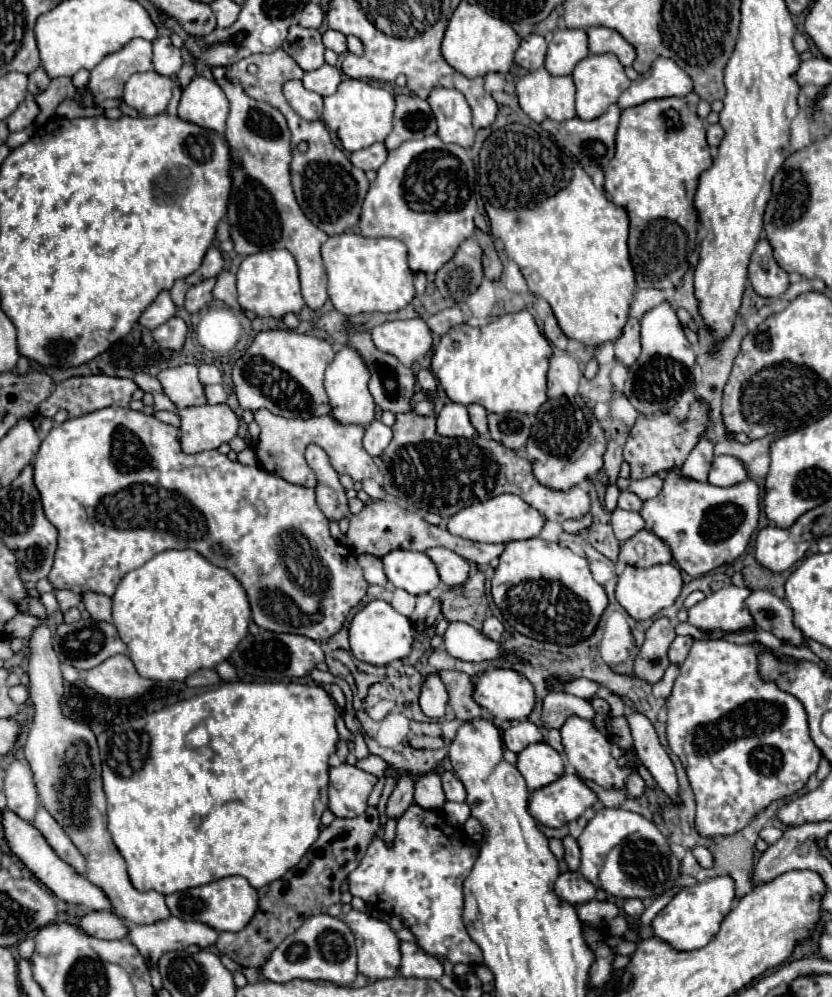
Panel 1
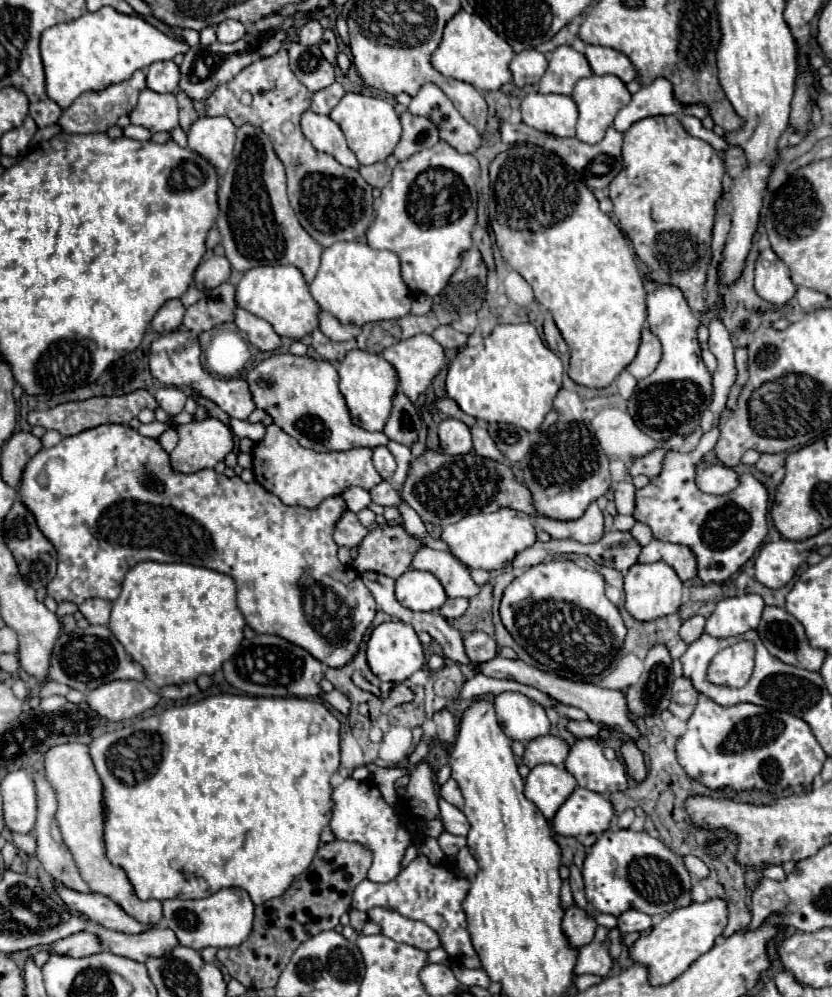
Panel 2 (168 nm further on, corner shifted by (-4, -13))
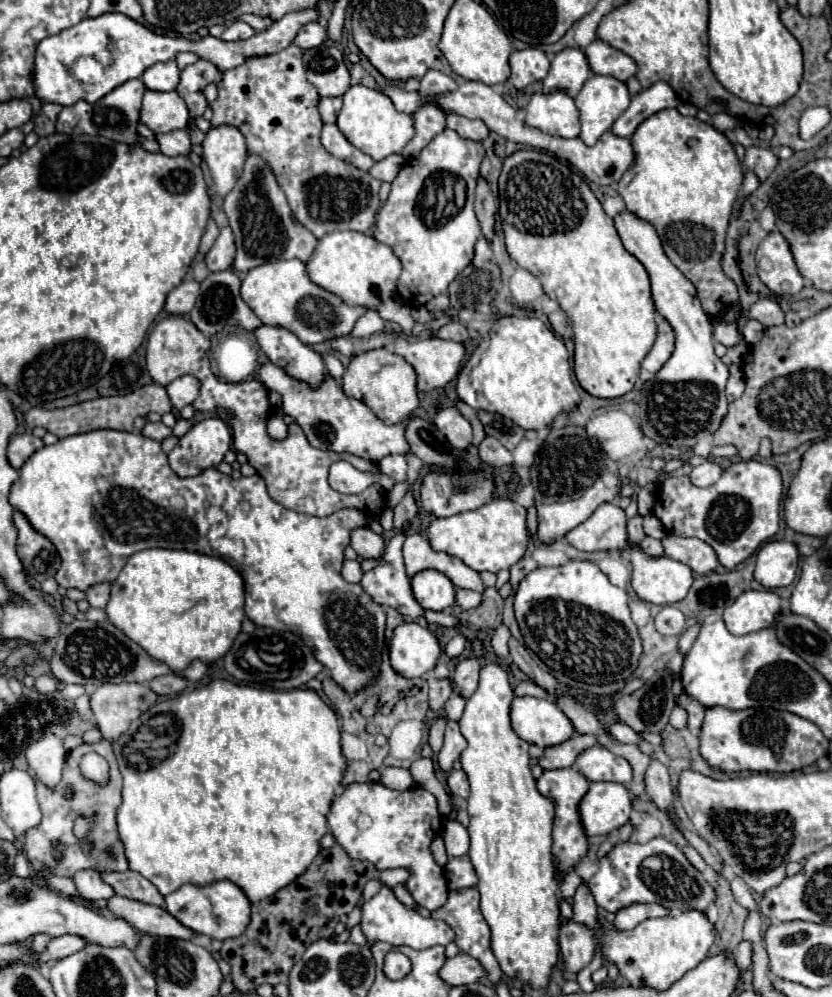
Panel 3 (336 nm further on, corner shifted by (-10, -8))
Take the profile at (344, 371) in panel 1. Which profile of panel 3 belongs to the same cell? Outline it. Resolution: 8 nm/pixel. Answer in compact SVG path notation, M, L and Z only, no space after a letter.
M384 348L354 356L344 370L342 390L346 392L346 396L364 402L384 424L398 424L418 408L416 372L404 358Z

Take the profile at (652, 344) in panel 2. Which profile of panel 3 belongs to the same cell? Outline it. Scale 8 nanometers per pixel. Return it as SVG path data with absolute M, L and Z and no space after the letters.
M656 316L656 324L658 324L656 342L642 360L642 370L648 372L658 372L674 350L674 330L670 328L670 324L662 316Z

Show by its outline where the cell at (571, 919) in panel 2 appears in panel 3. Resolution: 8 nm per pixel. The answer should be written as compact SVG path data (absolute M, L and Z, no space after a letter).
M568 920L560 928L560 954L566 970L578 972L588 966L596 950L596 932L580 922Z

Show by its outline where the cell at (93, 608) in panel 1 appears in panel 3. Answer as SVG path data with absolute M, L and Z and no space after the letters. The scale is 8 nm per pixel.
M96 584L92 588L88 588L86 592L86 600L92 608L100 608L104 610L108 600L110 600L110 586L108 584Z

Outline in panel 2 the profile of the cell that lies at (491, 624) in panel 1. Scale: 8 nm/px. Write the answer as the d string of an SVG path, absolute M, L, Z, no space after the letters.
M474 631L470 635L462 635L462 641L464 641L464 647L466 647L466 655L472 663L480 665L480 663L486 663L490 659L496 657L496 641L482 633L482 631Z

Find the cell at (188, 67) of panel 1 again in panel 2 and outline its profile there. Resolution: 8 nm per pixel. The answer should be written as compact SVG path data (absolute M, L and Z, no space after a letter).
M178 91L176 97L178 97L178 107L180 107L180 127L182 127L184 131L188 131L190 125L198 119L198 113L194 111L192 101L190 101L182 91Z

